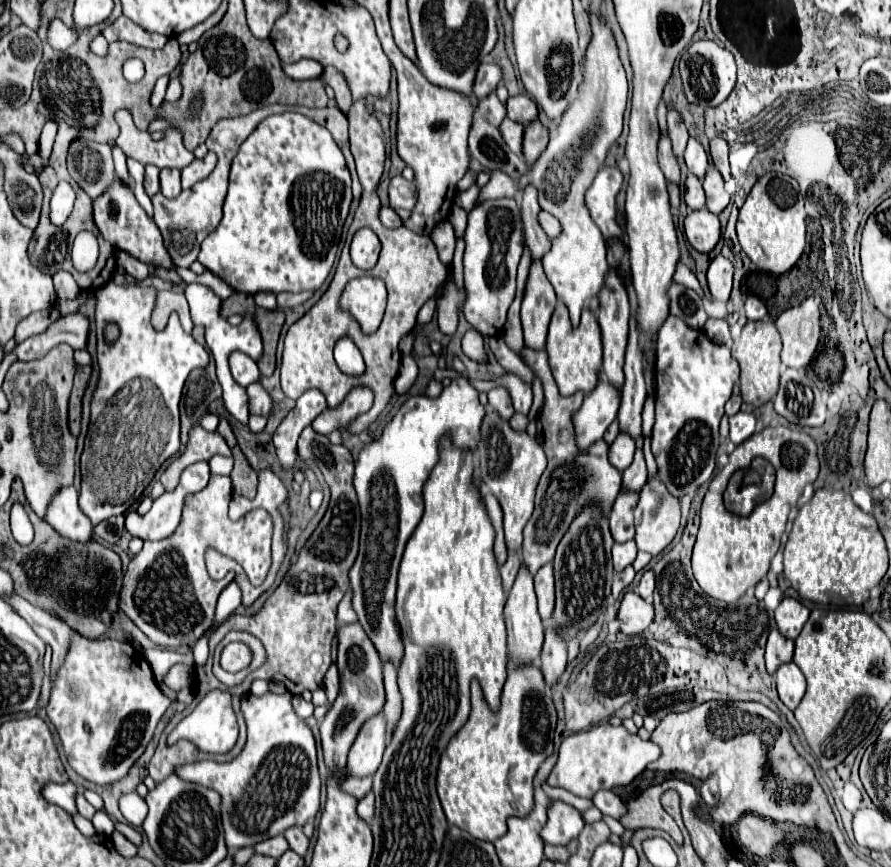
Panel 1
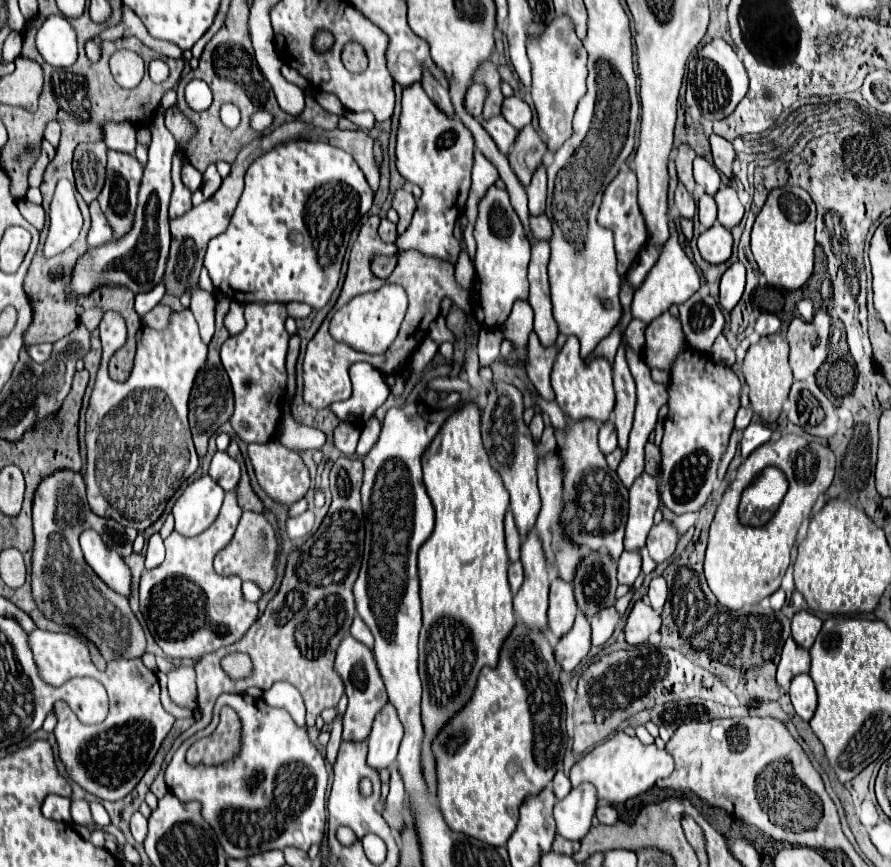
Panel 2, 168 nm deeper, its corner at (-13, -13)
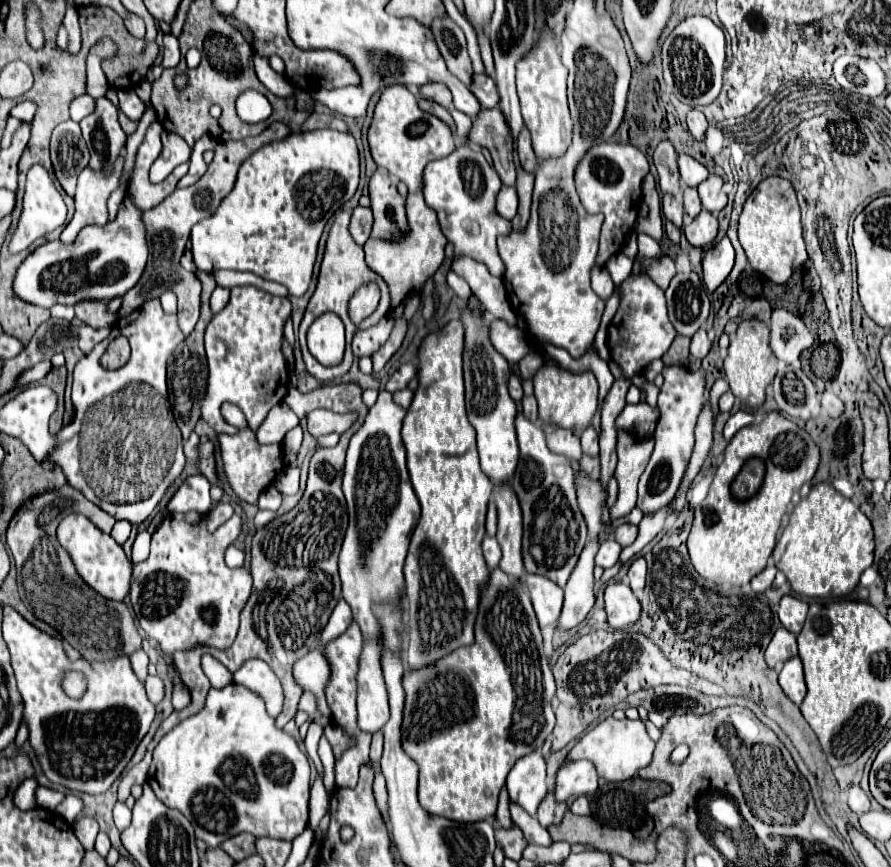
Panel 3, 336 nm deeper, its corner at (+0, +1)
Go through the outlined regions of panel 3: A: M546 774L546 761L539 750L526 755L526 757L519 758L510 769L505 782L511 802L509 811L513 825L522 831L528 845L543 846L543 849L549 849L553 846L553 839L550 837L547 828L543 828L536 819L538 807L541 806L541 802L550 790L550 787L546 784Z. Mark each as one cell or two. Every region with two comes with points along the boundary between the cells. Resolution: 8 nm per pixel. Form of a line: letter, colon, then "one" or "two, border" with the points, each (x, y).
A: two, border (511, 803), (514, 802), (535, 817)

